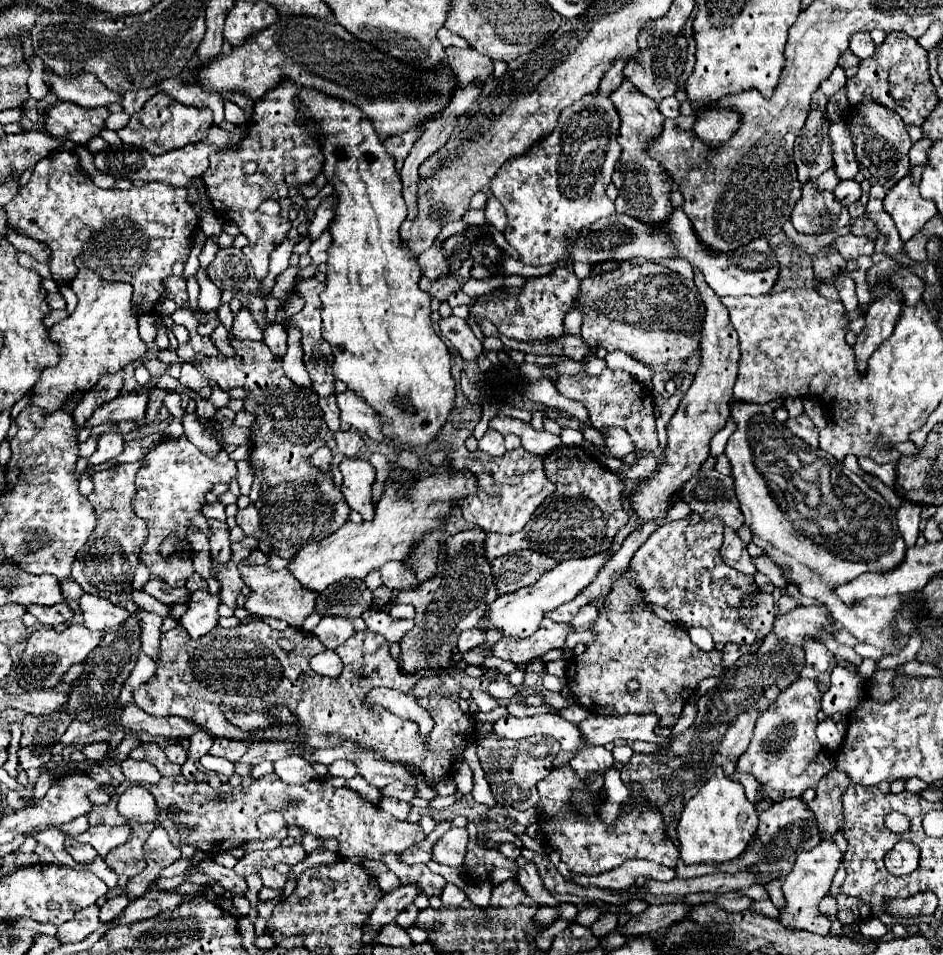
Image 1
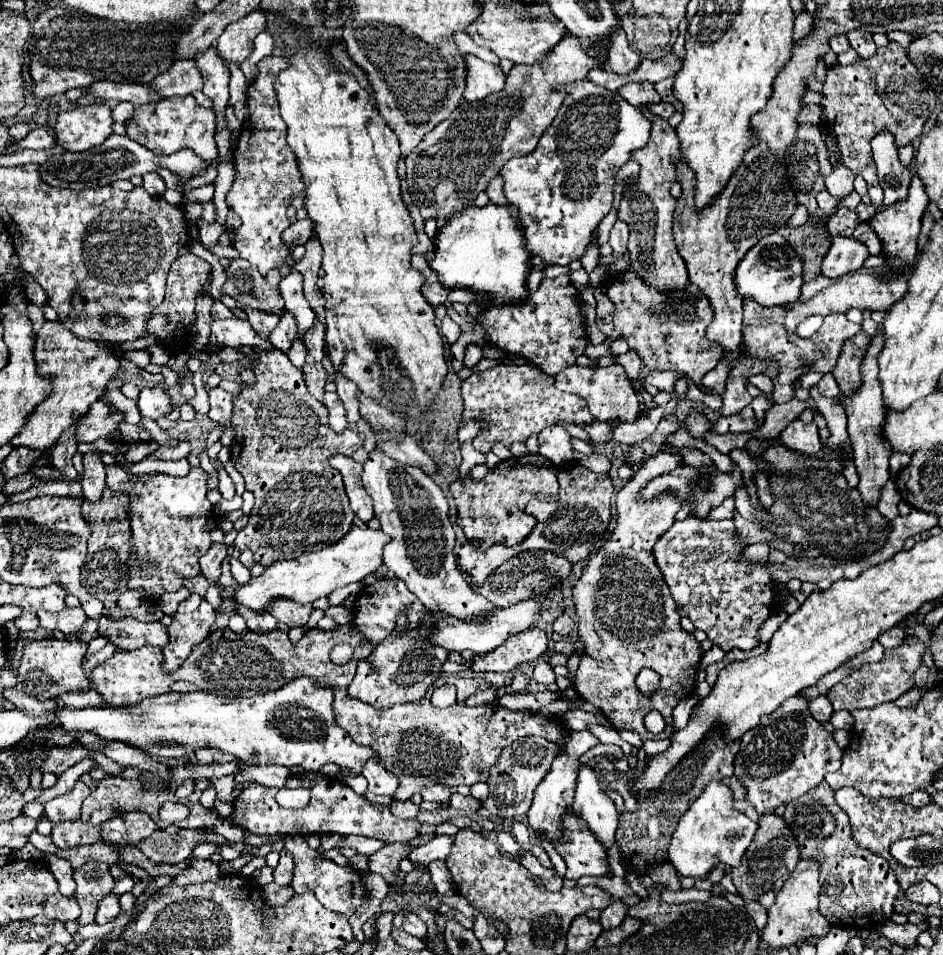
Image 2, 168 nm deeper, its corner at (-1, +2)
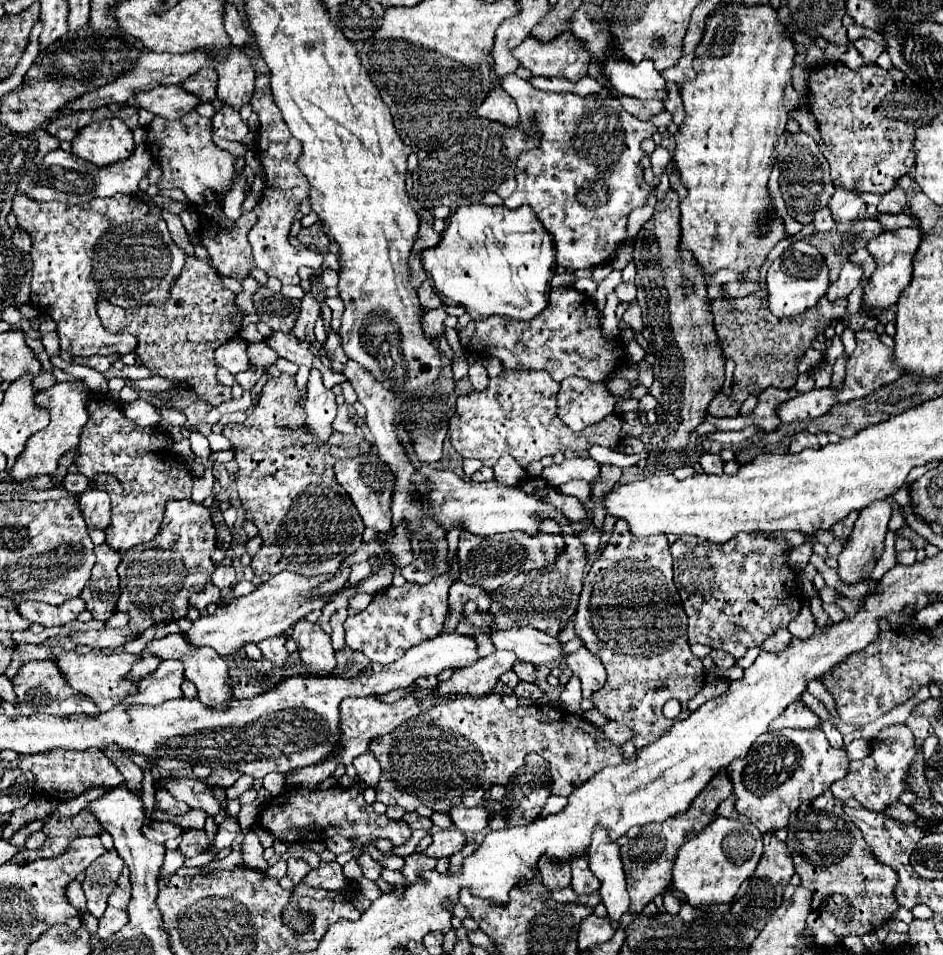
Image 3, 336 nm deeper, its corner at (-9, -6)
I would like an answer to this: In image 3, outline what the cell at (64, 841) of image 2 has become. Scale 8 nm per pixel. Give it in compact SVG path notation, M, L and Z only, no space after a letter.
M84 809L76 817L48 817L44 821L44 833L46 833L46 845L44 845L44 857L58 857L66 847L70 847L70 839L78 837L100 837L104 833L104 827L98 819L94 819L94 813Z

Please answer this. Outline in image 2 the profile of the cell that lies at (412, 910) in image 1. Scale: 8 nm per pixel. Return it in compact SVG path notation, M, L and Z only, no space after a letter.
M408 913L408 919L404 923L404 931L408 931L410 935L418 937L418 939L424 939L428 935L428 929L426 929L426 923L422 923L422 919L414 913Z

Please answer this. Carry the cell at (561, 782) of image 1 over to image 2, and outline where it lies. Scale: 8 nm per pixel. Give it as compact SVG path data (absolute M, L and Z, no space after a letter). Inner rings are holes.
M570 812L562 816L562 824L565 827L563 838L556 843L556 849L568 867L564 877L580 879L582 875L606 875L606 851L602 843L598 843L594 835L588 831L586 821ZM573 815L576 822L572 819Z

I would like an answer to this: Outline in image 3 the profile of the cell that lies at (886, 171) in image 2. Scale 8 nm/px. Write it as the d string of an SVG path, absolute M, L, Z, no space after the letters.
M894 187L890 193L882 195L882 201L878 203L878 213L904 213L904 211L908 211L908 197L904 189Z

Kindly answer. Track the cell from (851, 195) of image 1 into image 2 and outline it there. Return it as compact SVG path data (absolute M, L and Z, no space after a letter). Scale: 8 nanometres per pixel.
M820 191L816 199L818 199L818 209L824 209L824 211L832 211L838 205L838 199L834 199L828 191Z

